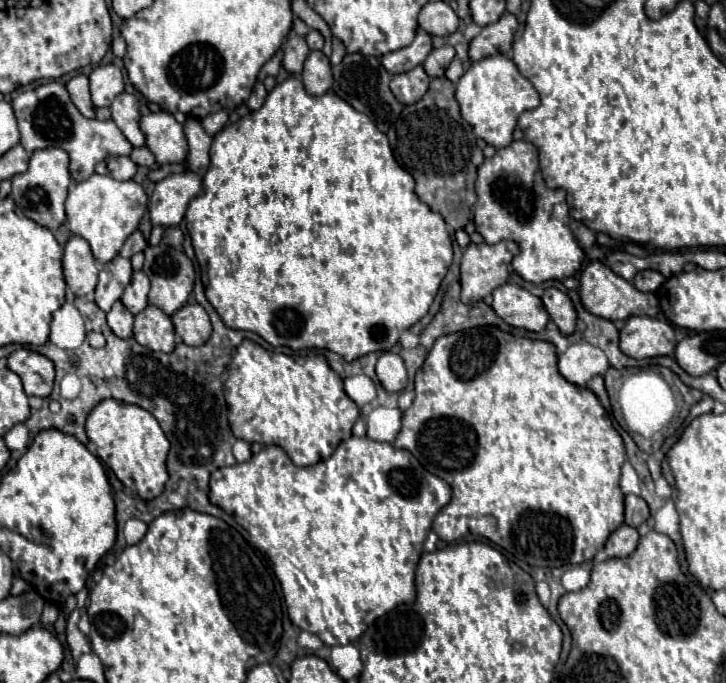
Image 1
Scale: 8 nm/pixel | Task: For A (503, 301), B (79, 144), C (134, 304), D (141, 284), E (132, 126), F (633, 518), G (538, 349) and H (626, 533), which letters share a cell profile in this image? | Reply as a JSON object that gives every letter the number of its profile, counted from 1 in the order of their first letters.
{"A":1,"B":2,"C":3,"D":3,"E":4,"F":5,"G":6,"H":7}

